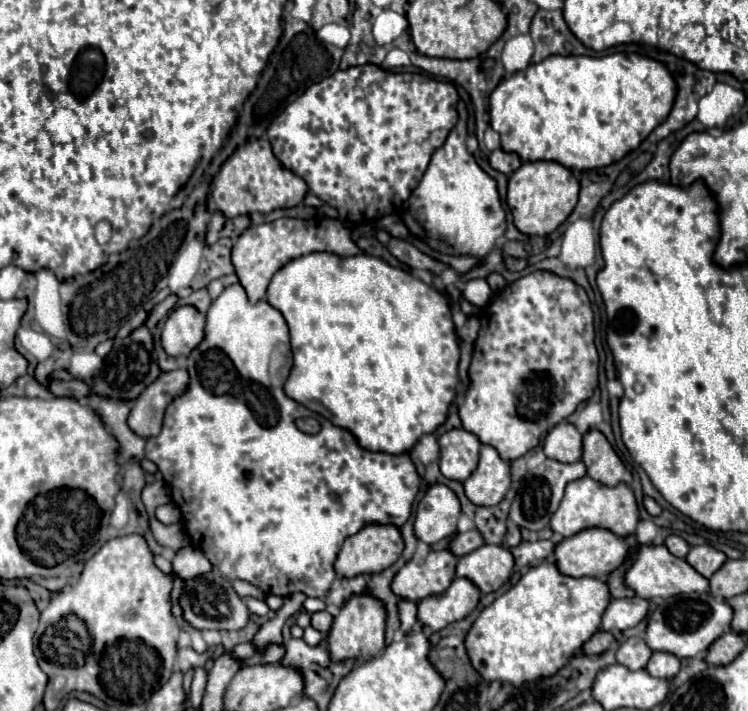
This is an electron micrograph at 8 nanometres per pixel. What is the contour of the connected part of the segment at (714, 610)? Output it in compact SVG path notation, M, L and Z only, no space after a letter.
M692 593L692 595L676 595L664 599L650 615L646 625L644 641L652 651L672 653L676 657L696 657L704 653L714 639L718 639L726 629L730 629L732 609L720 601L710 597L708 593Z

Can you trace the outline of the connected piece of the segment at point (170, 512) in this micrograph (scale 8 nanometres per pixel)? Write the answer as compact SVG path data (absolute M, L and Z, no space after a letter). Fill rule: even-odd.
M168 503L168 505L162 505L162 507L156 511L156 519L162 521L164 525L172 525L172 523L180 521L180 511L178 511L172 503Z

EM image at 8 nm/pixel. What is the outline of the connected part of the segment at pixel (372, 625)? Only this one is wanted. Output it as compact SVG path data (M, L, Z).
M368 593L354 595L352 599L348 599L344 607L340 609L340 615L334 619L332 629L328 633L328 651L332 659L336 659L338 663L344 659L356 659L362 663L362 661L376 657L386 647L384 645L384 627L386 627L384 621L386 621L386 611L378 599L370 597Z

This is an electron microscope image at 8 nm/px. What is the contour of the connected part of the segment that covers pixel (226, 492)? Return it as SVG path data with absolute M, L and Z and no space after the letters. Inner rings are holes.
M240 283L230 285L228 289L222 291L222 295L218 299L212 301L212 305L210 305L210 309L206 313L204 339L188 355L190 383L188 383L186 391L182 395L178 395L176 399L172 399L172 403L168 405L168 409L164 413L164 425L162 425L160 435L146 439L146 457L152 463L156 463L158 471L164 477L164 481L170 485L172 503L182 511L184 531L188 533L192 545L202 549L204 557L212 563L214 569L218 569L222 573L222 577L226 577L228 581L236 581L236 579L248 581L248 583L260 587L266 595L286 597L286 595L292 595L292 593L304 593L308 597L324 599L326 593L330 591L334 579L336 579L334 561L338 557L338 551L340 551L344 539L350 537L350 535L356 535L366 525L394 525L394 527L400 529L410 517L412 503L414 503L416 493L420 489L420 477L418 477L416 467L414 467L408 453L388 455L388 453L366 451L356 443L356 439L354 439L354 435L350 431L332 425L324 417L312 413L304 405L300 405L300 403L292 401L290 397L286 397L282 387L284 387L284 381L286 381L290 369L292 369L292 351L290 351L290 339L288 339L288 325L286 325L282 313L278 309L274 309L272 305L268 305L264 299L250 305L242 285ZM298 417L316 417L322 423L322 429L316 435L302 433L296 427ZM244 471L250 471L252 477L246 479Z

